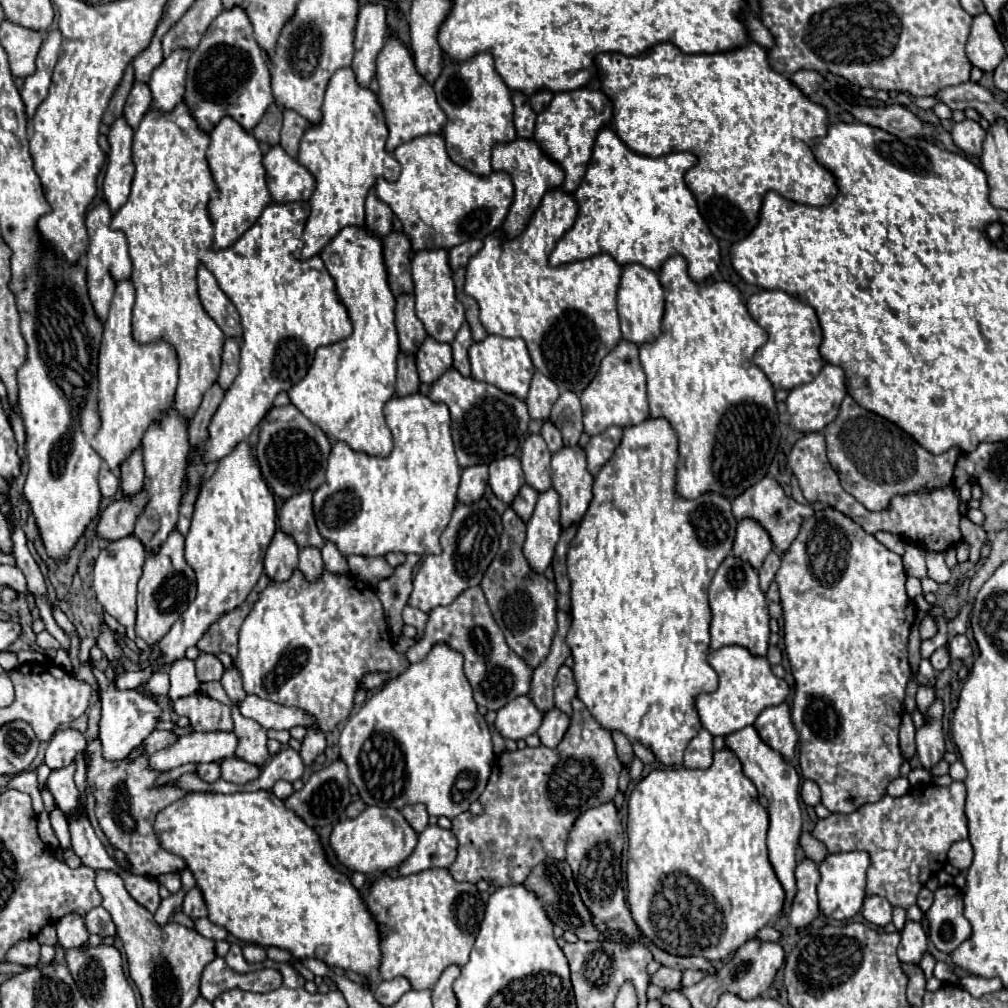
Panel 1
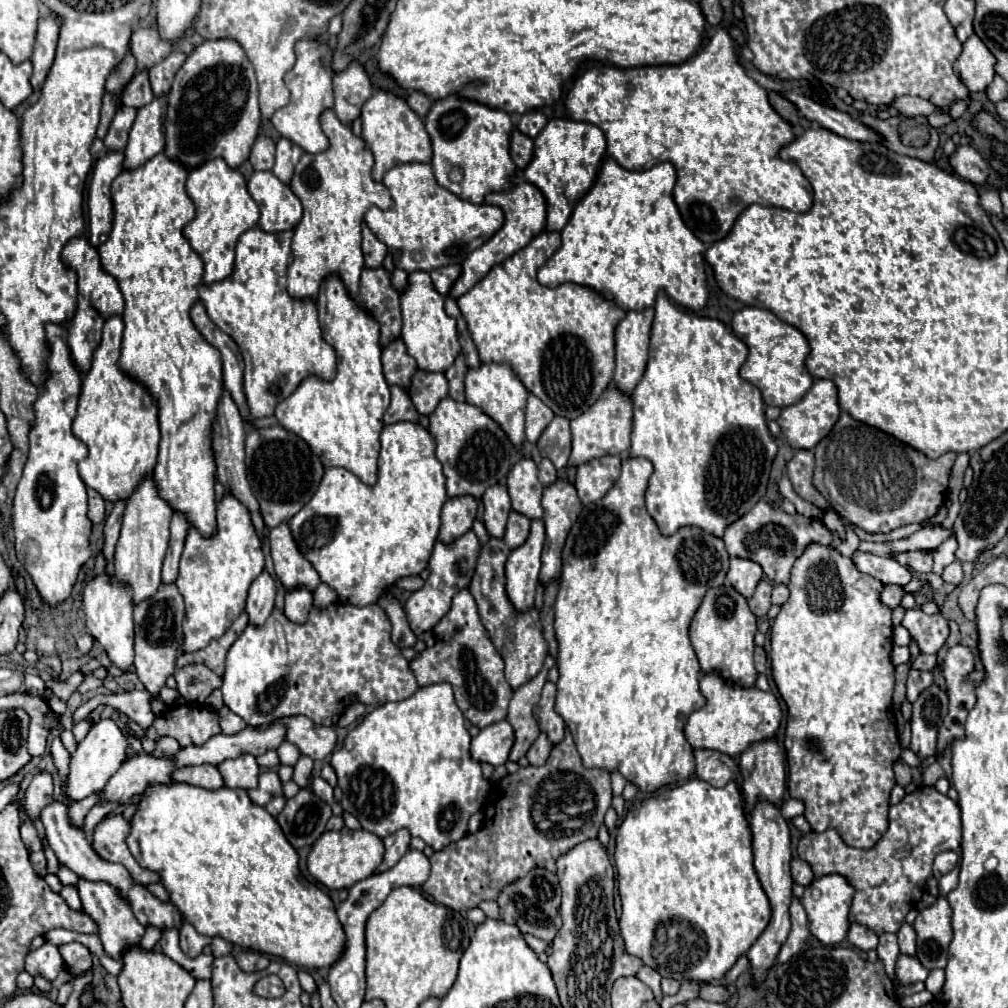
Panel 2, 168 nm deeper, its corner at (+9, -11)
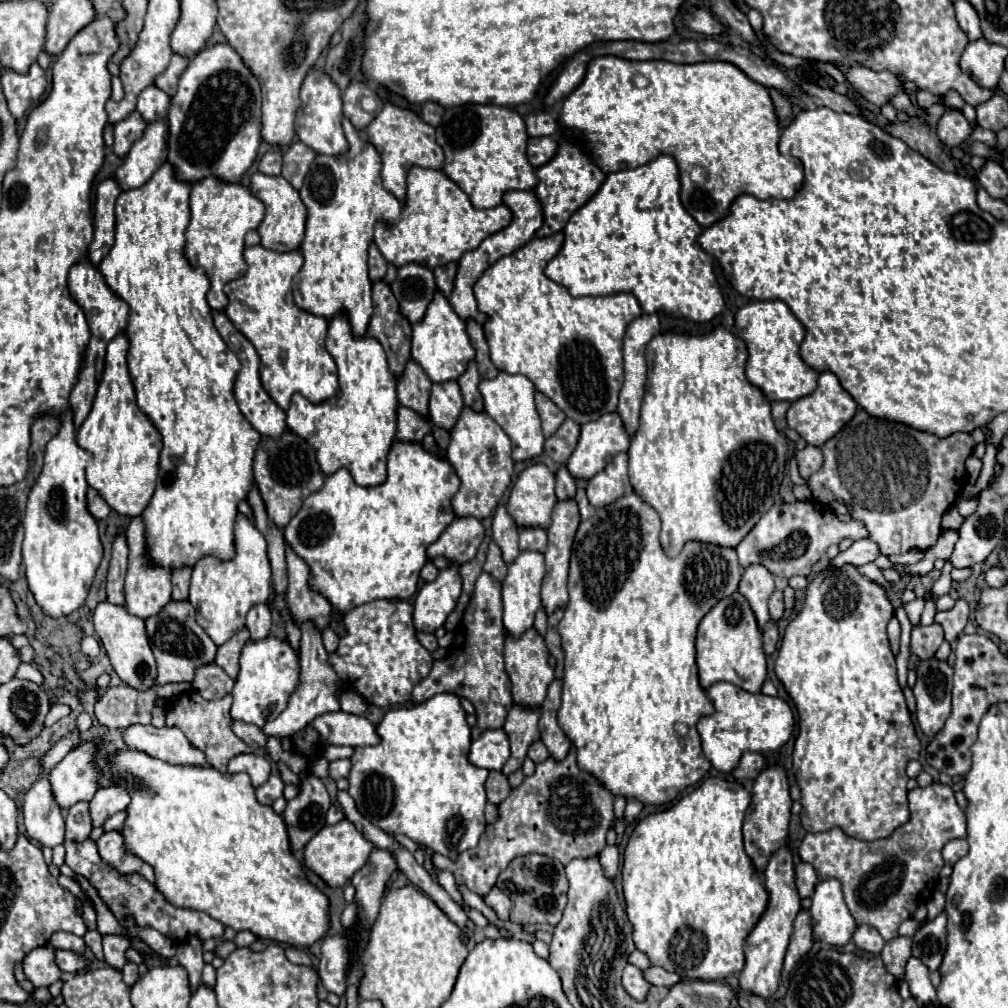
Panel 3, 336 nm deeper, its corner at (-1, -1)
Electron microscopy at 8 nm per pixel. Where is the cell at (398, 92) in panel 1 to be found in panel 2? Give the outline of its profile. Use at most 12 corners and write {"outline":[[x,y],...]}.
{"outline":[[376,90],[362,108],[374,180],[430,162],[432,140],[404,98]]}

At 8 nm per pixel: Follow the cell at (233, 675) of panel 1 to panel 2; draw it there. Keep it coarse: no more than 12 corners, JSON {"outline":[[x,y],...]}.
{"outline":[[222,706],[220,728],[224,734],[238,734],[246,722],[228,706]]}

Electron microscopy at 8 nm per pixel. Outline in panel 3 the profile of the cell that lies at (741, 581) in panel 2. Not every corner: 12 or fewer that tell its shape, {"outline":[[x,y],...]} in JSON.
{"outline":[[764,566],[742,574],[738,592],[748,600],[760,630],[770,620],[774,576]]}

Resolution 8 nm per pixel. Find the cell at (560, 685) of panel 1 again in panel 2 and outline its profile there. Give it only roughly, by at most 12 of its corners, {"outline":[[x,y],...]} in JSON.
{"outline":[[546,682],[536,708],[550,742],[564,738],[564,720],[554,708],[556,684]]}

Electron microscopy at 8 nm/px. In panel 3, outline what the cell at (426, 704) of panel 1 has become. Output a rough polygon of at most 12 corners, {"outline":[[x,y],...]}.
{"outline":[[458,696],[386,712],[348,794],[456,862],[486,828]]}

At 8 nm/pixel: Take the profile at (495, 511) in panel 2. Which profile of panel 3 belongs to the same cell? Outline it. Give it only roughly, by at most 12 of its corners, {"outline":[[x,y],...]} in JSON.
{"outline":[[506,506],[496,508],[492,540],[500,546],[506,564],[518,550],[518,528]]}

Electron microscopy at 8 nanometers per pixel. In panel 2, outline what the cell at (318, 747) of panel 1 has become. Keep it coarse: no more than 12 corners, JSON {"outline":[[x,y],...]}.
{"outline":[[310,776],[312,790],[318,798],[326,800],[334,814],[342,814],[342,806],[332,796],[332,786]]}

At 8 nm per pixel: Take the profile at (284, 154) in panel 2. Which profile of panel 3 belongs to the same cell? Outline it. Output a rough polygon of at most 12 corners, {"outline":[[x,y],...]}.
{"outline":[[292,142],[284,152],[282,178],[296,190],[308,174],[316,152]]}

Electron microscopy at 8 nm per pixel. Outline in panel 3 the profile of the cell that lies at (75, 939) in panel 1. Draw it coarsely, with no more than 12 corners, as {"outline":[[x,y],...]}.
{"outline":[[40,946],[24,958],[24,974],[34,988],[60,980],[54,948]]}

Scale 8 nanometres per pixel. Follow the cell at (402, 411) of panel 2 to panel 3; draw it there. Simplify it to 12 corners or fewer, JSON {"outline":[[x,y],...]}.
{"outline":[[398,408],[398,442],[420,444],[432,428],[414,410]]}

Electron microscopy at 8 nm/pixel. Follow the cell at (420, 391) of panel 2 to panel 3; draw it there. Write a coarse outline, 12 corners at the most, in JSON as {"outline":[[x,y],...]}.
{"outline":[[456,382],[432,386],[430,420],[452,430],[464,408]]}

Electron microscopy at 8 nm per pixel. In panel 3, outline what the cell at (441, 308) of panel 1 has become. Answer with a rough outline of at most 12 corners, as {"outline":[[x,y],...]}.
{"outline":[[436,292],[412,326],[412,360],[434,384],[458,380],[476,352]]}

